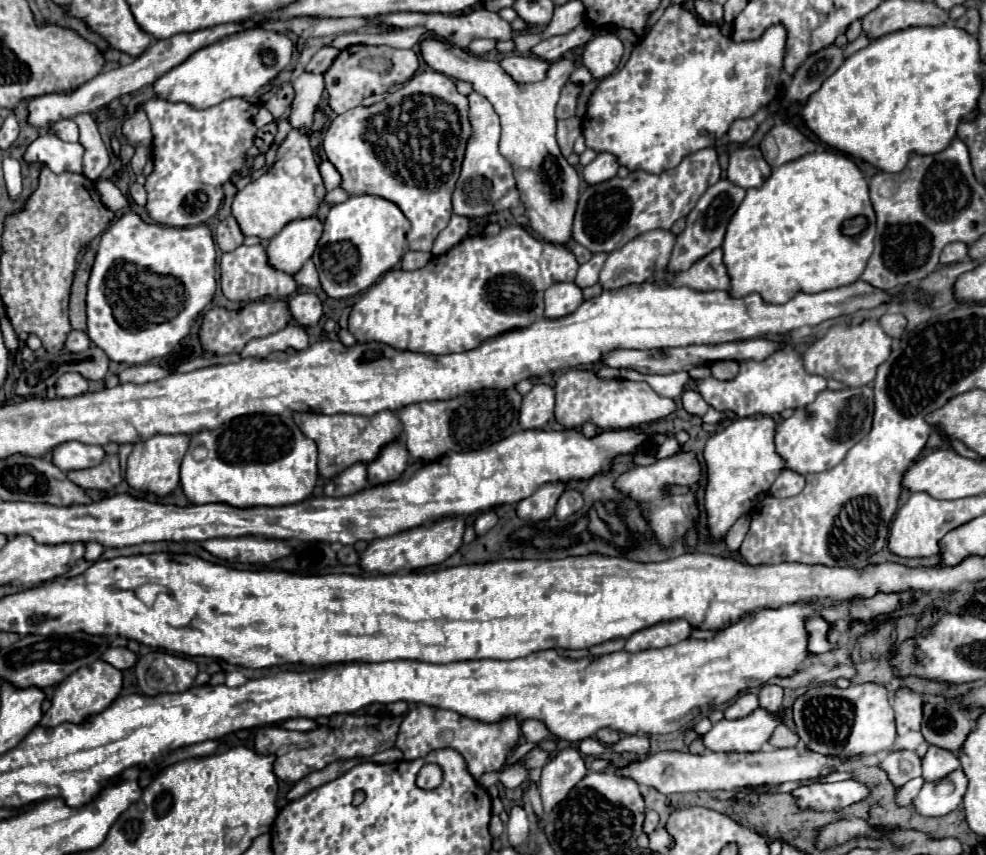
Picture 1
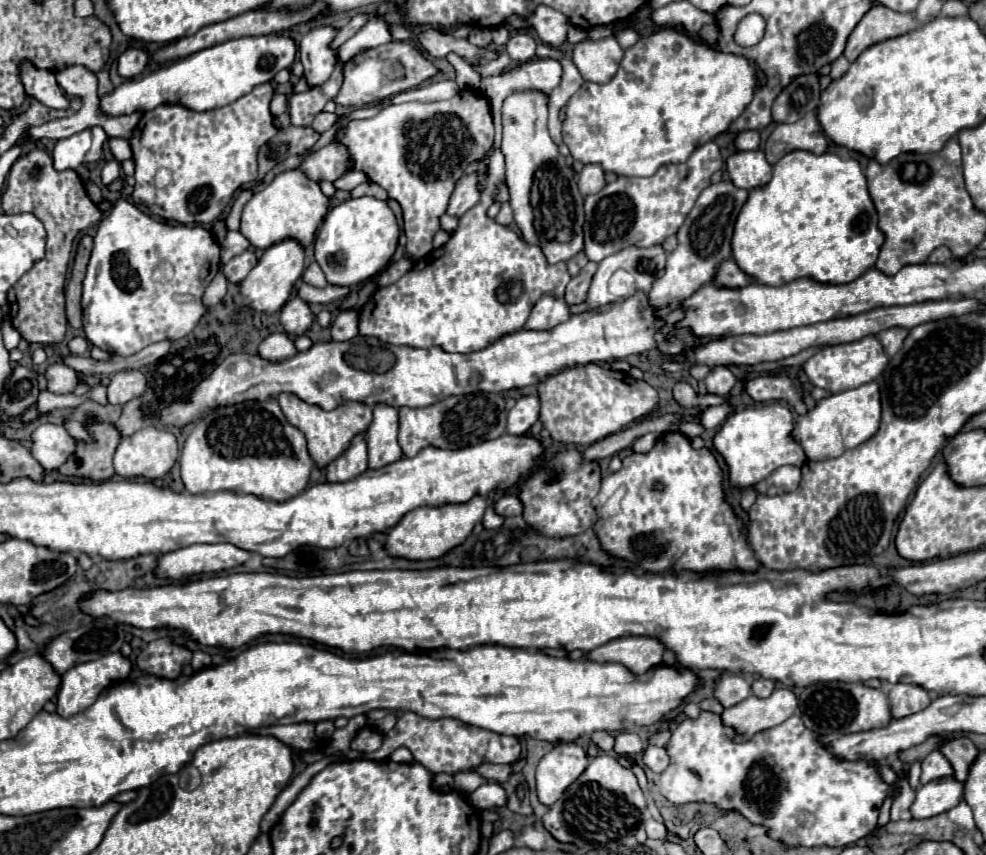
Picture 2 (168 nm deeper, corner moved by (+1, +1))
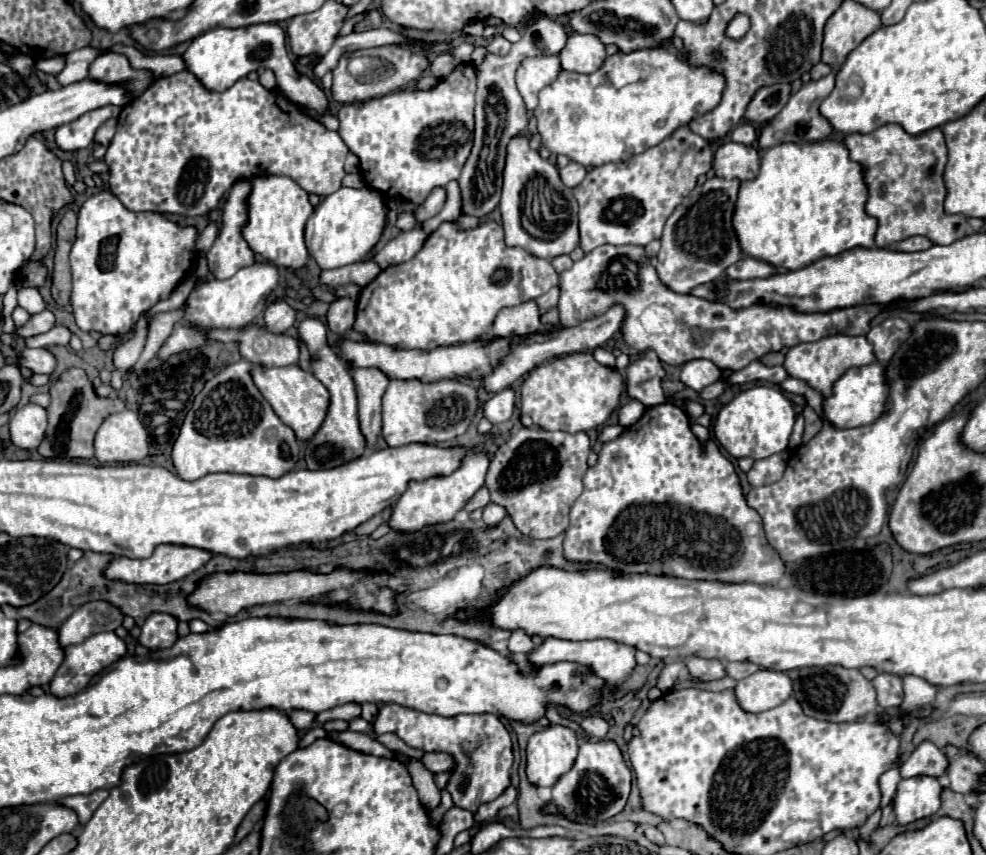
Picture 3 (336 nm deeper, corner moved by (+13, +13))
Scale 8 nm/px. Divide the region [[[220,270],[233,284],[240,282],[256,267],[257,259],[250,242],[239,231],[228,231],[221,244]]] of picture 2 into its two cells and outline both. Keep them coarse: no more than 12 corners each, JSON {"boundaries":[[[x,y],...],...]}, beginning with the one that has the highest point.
{"boundaries":[[[228,231],[221,244],[221,263],[251,249],[239,231]],[[251,248],[220,266],[222,275],[233,284],[256,267]]]}

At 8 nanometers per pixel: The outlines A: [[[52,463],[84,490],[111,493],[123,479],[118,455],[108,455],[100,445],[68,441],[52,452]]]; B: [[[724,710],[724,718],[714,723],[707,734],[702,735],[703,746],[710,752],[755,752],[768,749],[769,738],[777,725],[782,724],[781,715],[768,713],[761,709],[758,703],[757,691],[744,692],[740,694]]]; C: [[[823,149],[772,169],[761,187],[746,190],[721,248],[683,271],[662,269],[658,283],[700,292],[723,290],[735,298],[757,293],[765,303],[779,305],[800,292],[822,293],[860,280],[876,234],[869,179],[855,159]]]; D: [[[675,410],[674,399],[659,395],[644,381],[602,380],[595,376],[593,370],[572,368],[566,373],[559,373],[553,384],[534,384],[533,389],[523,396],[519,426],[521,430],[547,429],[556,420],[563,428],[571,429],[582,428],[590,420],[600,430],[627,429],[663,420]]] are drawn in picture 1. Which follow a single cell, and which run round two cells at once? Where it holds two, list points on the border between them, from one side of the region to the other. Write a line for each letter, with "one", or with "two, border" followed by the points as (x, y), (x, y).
A: two, border (107, 454), (101, 464), (88, 468), (69, 470), (66, 473)
B: two, border (759, 707), (741, 719), (723, 718)
C: two, border (721, 248), (722, 263), (729, 277), (728, 290)
D: two, border (553, 384), (555, 401), (554, 419)

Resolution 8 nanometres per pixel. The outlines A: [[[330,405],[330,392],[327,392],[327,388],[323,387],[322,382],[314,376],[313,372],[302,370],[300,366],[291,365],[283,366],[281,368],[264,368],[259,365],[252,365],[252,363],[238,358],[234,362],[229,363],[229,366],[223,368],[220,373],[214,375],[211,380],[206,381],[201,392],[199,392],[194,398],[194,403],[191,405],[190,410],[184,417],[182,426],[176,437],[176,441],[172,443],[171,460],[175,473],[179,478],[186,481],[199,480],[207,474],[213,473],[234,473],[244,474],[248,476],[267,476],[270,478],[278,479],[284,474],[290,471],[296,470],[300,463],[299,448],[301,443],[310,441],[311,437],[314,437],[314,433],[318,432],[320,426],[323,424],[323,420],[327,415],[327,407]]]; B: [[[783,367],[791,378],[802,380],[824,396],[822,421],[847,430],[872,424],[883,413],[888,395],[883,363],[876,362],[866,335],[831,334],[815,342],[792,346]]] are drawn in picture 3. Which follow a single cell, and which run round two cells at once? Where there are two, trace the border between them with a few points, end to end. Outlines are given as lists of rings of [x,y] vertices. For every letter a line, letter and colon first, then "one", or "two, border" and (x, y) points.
A: two, border (254, 365), (251, 368), (253, 383), (265, 397), (273, 411), (301, 442)
B: two, border (875, 362), (850, 367), (831, 386), (831, 391), (824, 397)

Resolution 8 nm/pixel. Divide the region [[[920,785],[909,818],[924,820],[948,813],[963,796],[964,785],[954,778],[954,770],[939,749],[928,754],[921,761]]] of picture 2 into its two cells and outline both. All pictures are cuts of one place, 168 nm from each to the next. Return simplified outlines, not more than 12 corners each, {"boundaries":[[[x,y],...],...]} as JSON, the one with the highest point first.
{"boundaries":[[[939,749],[921,761],[920,785],[954,770]],[[954,775],[919,785],[908,812],[924,820],[948,813],[964,785]]]}

